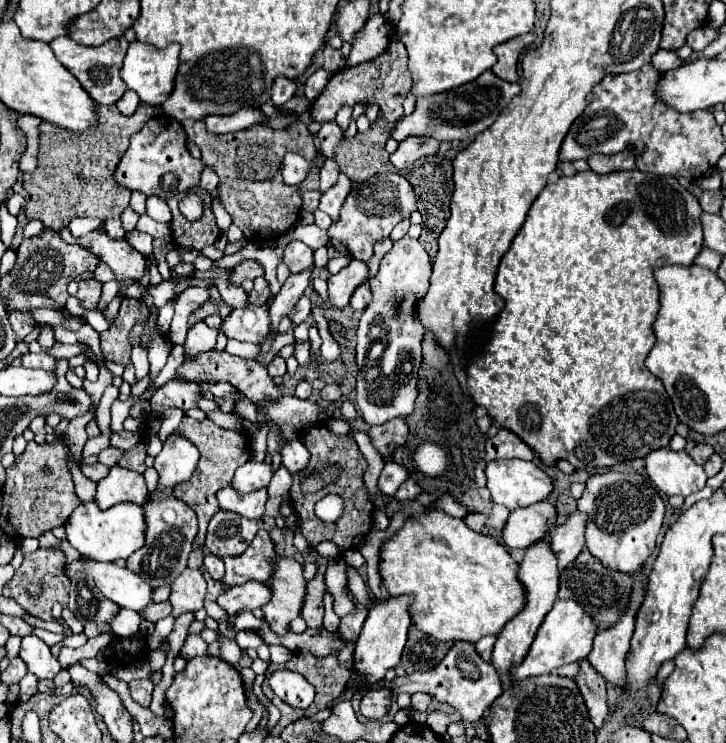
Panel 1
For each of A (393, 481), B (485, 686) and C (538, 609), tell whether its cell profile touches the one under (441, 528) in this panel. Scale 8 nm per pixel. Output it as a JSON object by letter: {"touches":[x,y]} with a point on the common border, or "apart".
{"A":"apart","B":{"touches":[464,640]},"C":{"touches":[523,594]}}

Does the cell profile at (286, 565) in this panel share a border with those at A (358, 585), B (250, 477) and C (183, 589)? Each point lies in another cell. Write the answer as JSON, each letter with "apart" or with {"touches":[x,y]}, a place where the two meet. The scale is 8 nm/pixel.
{"A":"apart","B":"apart","C":"apart"}

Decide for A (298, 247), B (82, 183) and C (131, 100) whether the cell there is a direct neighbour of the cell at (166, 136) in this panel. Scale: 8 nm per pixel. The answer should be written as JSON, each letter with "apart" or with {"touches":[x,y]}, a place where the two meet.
{"A":"apart","B":{"touches":[125,152]},"C":"apart"}

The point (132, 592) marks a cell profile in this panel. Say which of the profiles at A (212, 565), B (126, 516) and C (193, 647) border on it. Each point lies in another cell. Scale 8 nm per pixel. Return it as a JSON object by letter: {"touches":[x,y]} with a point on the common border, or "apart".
{"A":"apart","B":{"touches":[101,561]},"C":"apart"}

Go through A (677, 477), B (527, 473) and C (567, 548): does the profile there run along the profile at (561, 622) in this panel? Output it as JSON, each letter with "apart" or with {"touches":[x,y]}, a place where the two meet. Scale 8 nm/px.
{"A":"apart","B":"apart","C":"apart"}

